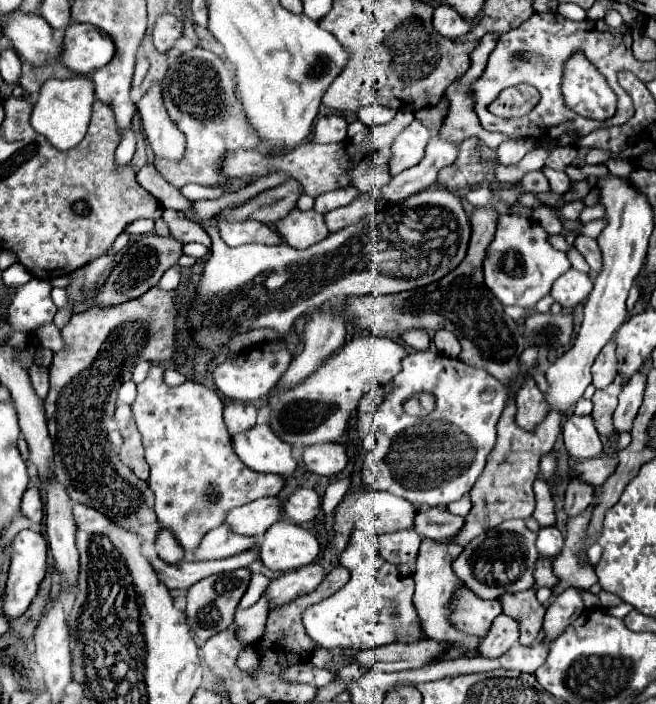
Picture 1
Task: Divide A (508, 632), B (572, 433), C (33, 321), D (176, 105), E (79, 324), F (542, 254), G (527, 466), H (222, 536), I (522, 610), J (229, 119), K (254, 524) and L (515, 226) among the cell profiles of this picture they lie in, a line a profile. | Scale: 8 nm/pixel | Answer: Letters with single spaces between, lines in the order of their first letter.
A
B
C
D J
E
F L
G
H
I
K

